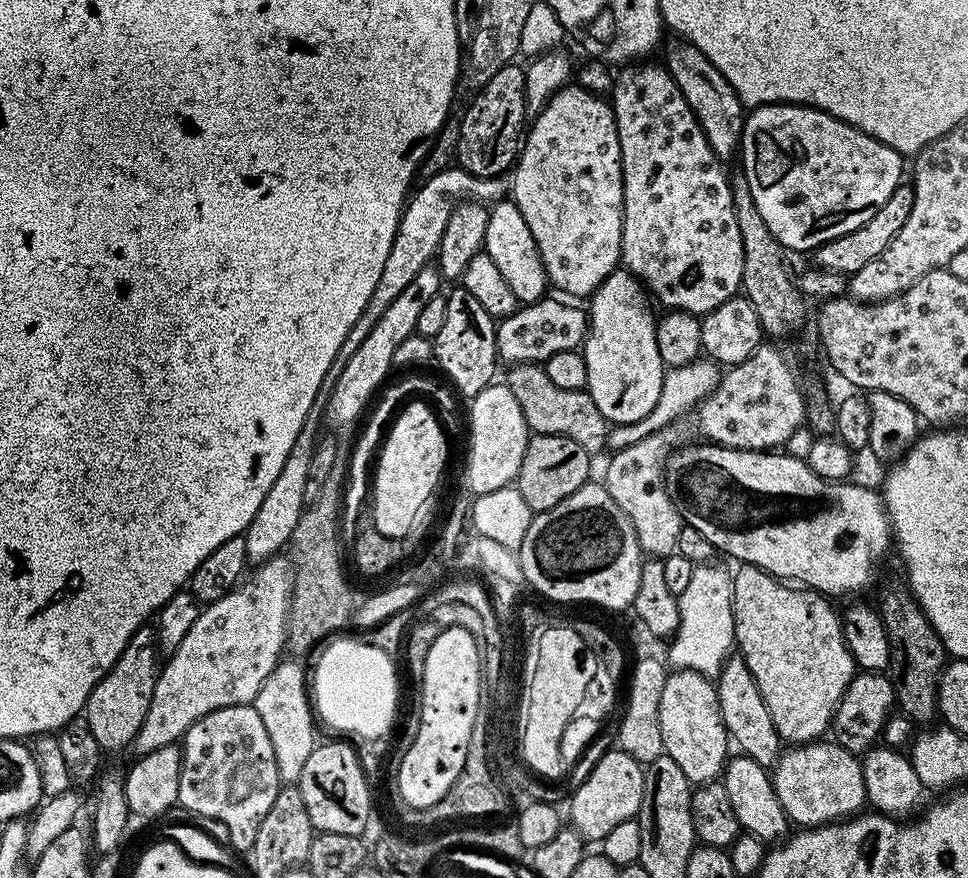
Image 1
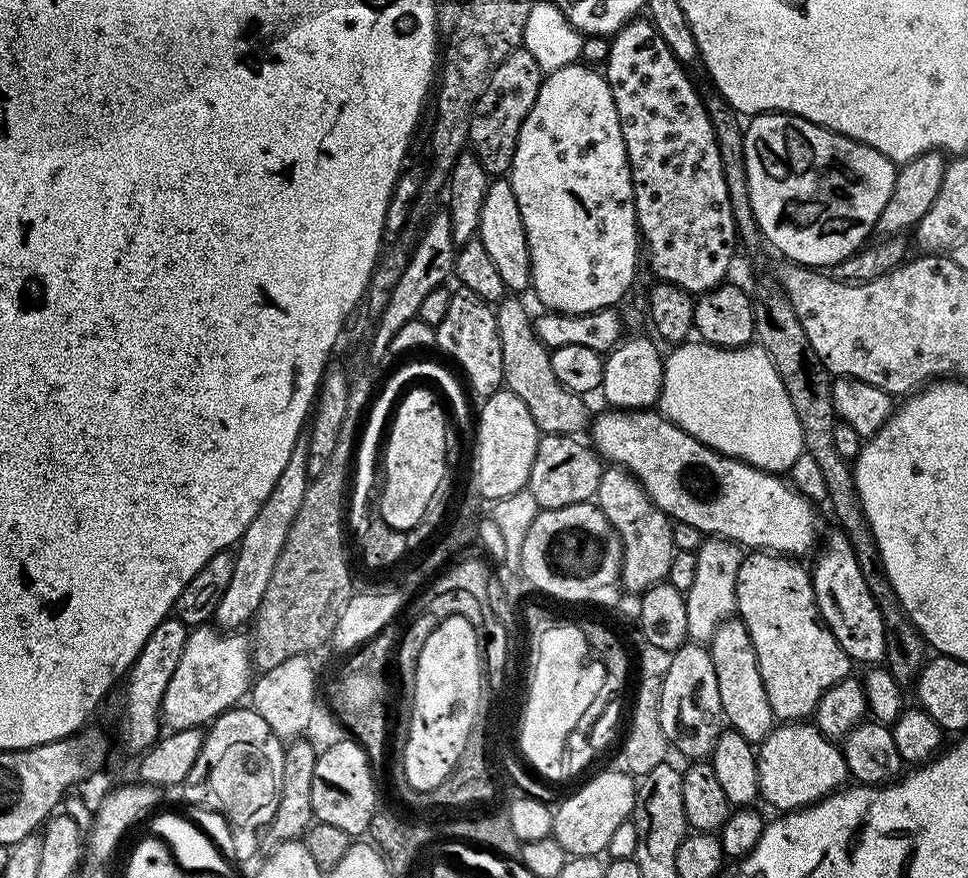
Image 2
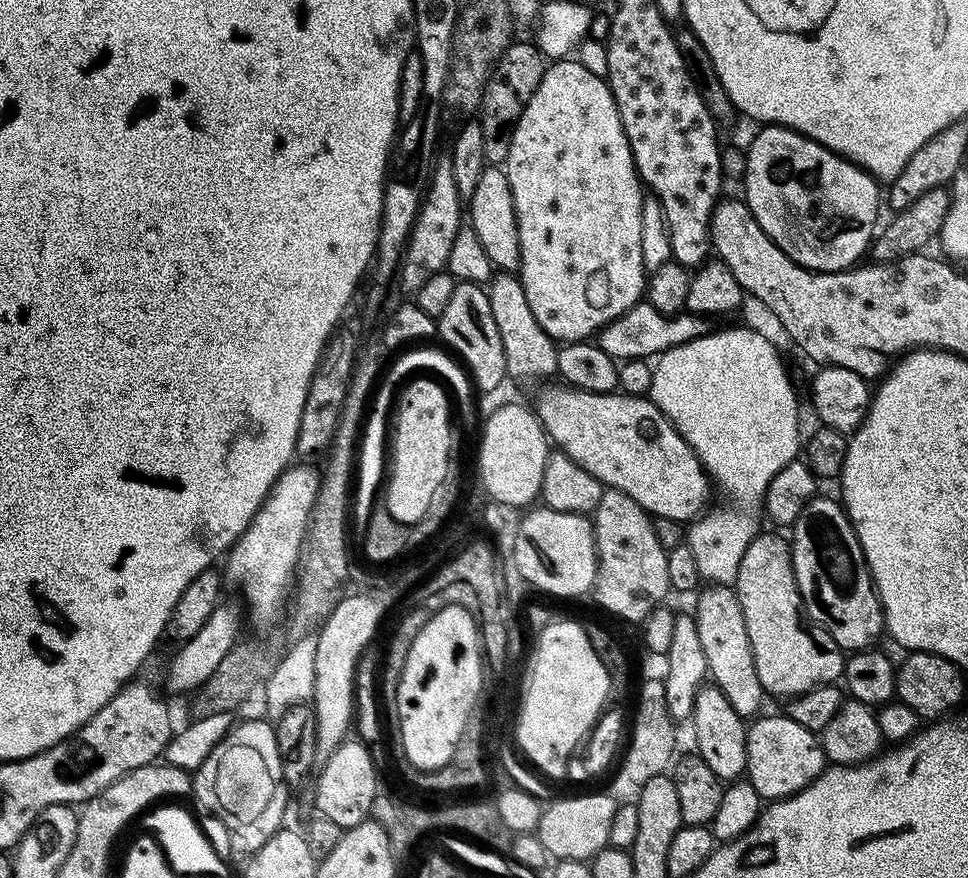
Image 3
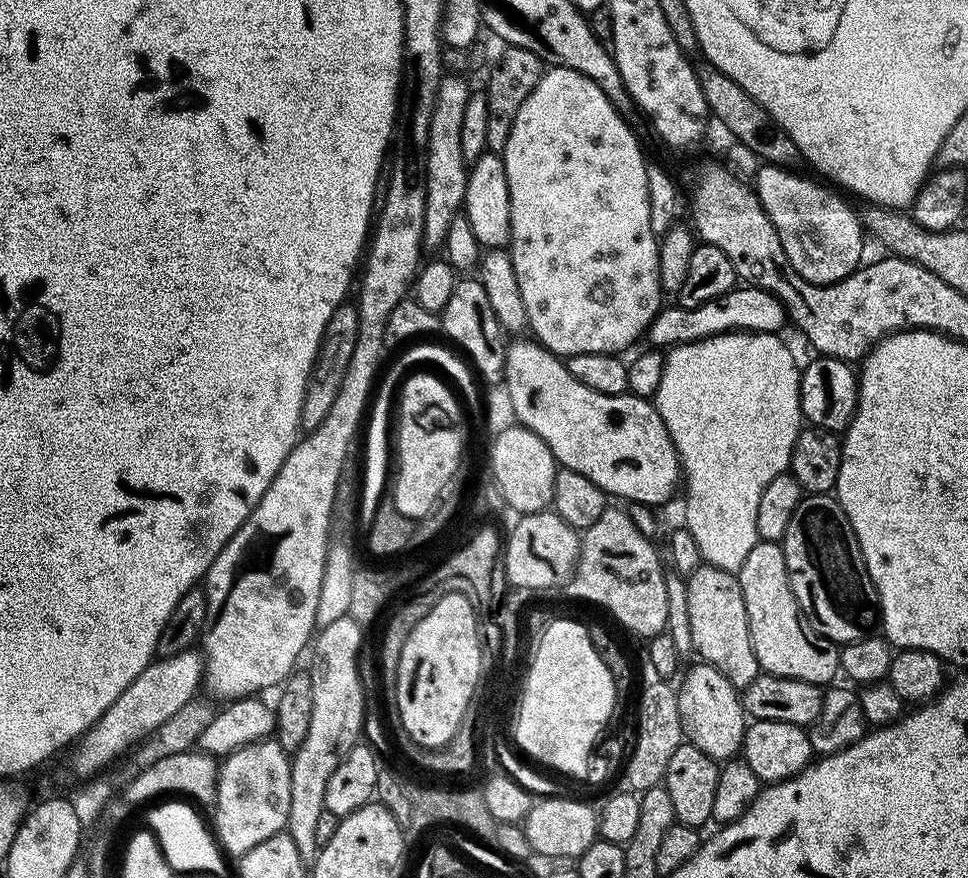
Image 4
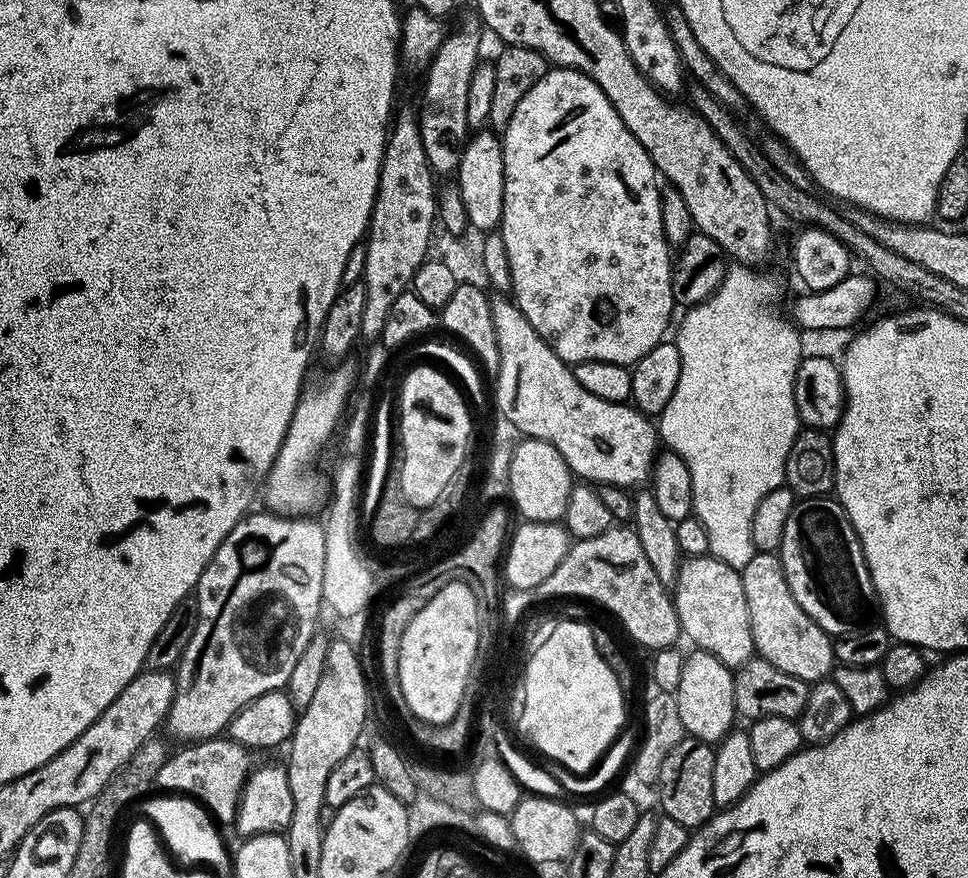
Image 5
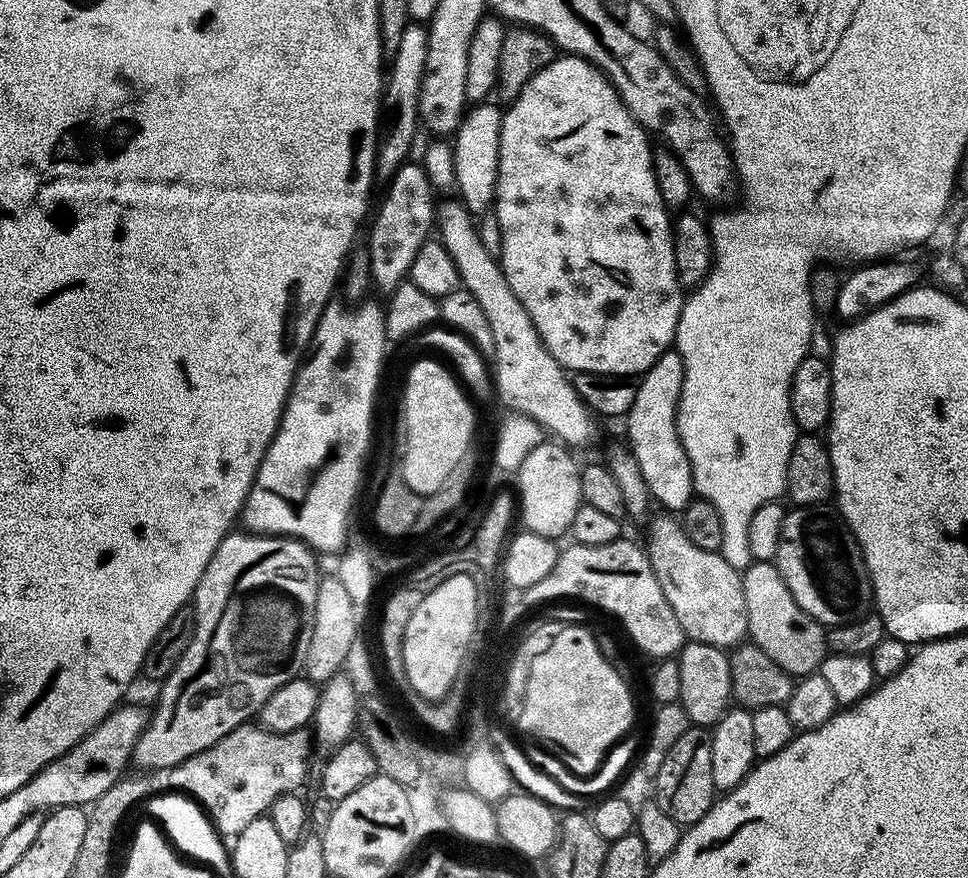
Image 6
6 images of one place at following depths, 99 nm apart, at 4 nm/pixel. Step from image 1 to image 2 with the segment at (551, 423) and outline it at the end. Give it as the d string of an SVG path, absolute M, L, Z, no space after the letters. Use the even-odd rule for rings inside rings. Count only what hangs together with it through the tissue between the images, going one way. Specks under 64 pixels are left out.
M505 298L494 308L498 322L498 338L502 342L503 387L518 394L518 398L526 402L526 410L530 410L530 418L534 418L541 433L549 436L576 436L590 424L588 408L584 405L585 397L566 390L566 386L558 382L558 377L550 367L552 353L547 345L541 342L533 317L528 317L528 312L520 300L523 299Z

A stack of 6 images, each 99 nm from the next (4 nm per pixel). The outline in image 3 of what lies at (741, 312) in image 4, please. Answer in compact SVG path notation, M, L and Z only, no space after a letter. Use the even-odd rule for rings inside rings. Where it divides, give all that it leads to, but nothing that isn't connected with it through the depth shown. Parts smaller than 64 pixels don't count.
M641 302L612 320L606 327L601 328L596 336L596 343L606 354L610 354L618 362L625 360L648 360L660 355L661 352L682 346L686 342L694 342L698 338L709 335L709 321L703 316L695 316L687 310L676 316L658 314L654 306Z

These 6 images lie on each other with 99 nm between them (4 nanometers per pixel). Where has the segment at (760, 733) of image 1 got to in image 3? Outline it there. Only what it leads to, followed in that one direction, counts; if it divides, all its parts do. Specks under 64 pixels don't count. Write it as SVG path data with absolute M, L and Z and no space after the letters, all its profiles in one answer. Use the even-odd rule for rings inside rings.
M708 586L696 598L694 617L702 651L706 656L707 675L711 683L720 688L722 694L726 694L730 706L734 706L740 716L755 717L761 711L760 703L766 700L766 693L762 682L758 682L758 670L754 670L754 650L750 650L746 618L742 618L742 606L735 591L728 586Z

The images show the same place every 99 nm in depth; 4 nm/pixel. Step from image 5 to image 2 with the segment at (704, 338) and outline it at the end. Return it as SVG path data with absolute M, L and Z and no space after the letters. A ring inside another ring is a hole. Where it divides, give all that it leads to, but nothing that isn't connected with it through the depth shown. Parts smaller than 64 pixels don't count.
M685 342L673 347L663 357L664 381L660 387L659 411L674 422L686 434L698 438L706 447L733 456L743 464L760 468L764 472L784 474L792 469L800 453L804 451L802 426L798 426L798 414L790 406L790 394L782 386L782 378L765 348L718 348L715 344ZM719 538L705 539L695 553L698 571L694 574L694 586L686 593L686 622L693 641L708 642L720 623L736 612L736 579L745 553L741 545Z

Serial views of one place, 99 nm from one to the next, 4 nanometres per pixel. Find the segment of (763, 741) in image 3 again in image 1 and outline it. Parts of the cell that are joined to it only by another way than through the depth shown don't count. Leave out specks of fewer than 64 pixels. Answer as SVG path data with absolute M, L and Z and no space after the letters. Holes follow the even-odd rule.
M813 742L785 747L770 772L774 794L778 794L782 810L789 821L800 828L818 828L822 824L834 824L845 818L851 818L865 807L868 799L866 782L862 778L861 757L855 752L846 751L841 744L824 743Z

